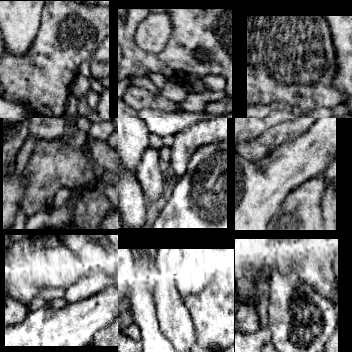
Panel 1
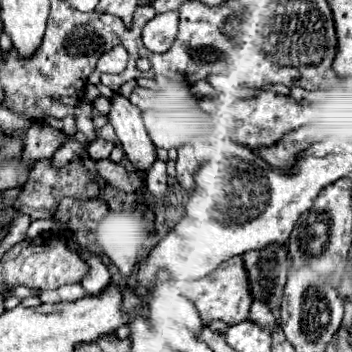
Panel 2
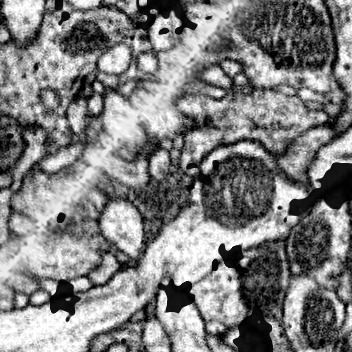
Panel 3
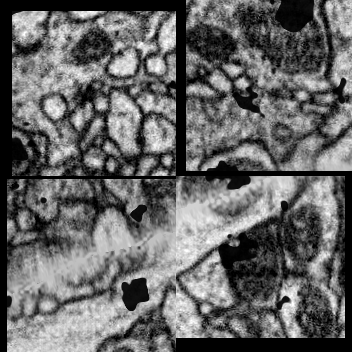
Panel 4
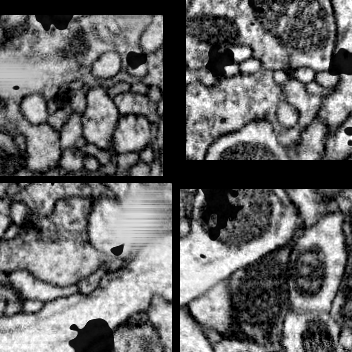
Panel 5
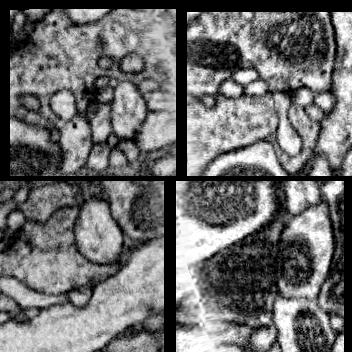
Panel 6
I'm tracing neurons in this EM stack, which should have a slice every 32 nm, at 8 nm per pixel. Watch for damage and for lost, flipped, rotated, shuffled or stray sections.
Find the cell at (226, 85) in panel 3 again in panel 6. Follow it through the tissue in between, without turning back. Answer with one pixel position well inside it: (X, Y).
(230, 88)

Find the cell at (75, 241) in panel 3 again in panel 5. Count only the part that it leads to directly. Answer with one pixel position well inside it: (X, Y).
(56, 248)

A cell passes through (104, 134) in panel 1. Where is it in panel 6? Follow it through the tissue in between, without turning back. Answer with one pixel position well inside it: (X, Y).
(98, 159)

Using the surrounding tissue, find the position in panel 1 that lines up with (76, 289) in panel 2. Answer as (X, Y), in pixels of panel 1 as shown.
(95, 276)

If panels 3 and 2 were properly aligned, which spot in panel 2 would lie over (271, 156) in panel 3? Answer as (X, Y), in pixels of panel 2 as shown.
(260, 155)

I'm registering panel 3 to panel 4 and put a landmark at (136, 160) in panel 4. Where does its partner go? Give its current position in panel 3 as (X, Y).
(134, 140)

